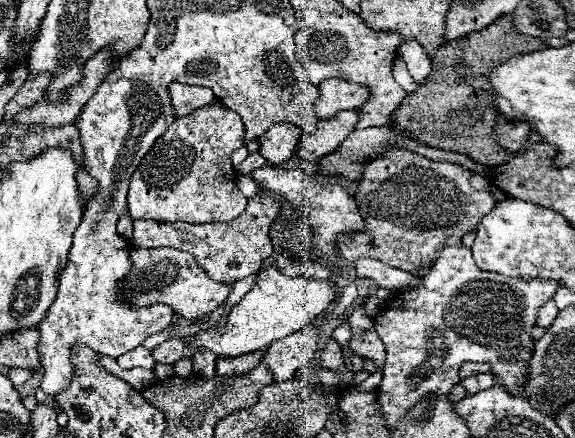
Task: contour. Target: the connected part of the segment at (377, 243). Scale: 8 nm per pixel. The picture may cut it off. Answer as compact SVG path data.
M389 150L387 154L379 154L365 164L361 186L355 192L365 224L369 226L369 234L341 238L341 254L349 262L359 258L379 260L355 262L359 278L371 278L379 286L395 292L419 288L423 282L419 274L439 258L439 250L443 248L445 240L449 236L465 236L475 232L481 218L487 216L495 206L493 196L489 192L471 188L469 178L471 172L457 164L431 162L407 150Z

